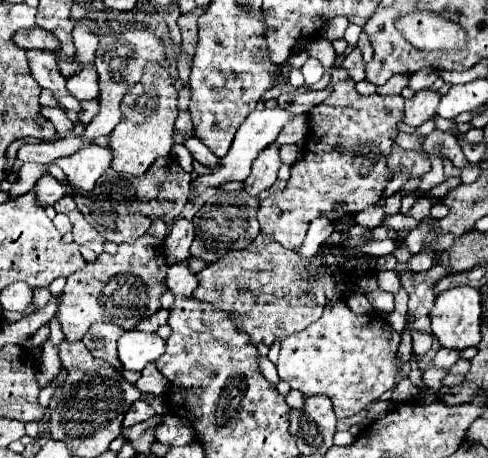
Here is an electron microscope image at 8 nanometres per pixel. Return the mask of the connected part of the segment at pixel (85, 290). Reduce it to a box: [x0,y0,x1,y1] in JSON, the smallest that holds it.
[56,220,168,342]

